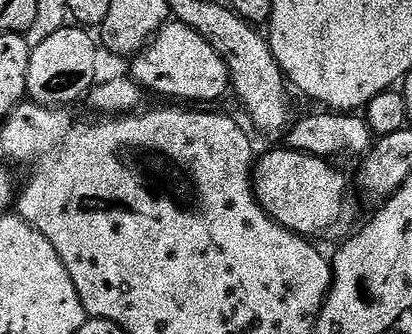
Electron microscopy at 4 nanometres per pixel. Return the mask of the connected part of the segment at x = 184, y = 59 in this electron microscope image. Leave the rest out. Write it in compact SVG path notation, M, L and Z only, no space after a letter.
M170 20L161 27L153 36L148 47L132 59L133 71L131 77L138 86L146 91L154 90L162 94L165 100L181 100L186 98L189 104L205 104L201 102L213 102L221 98L231 90L229 70L225 67L225 61L187 24L176 20Z

